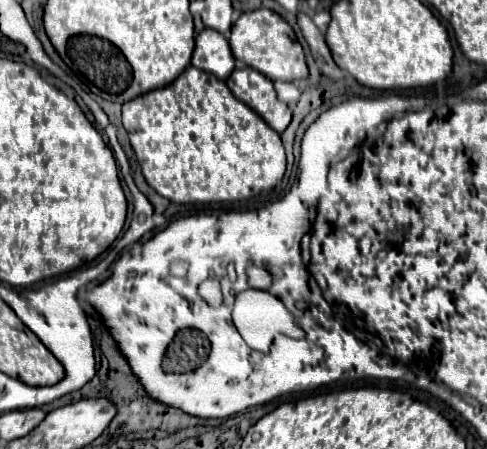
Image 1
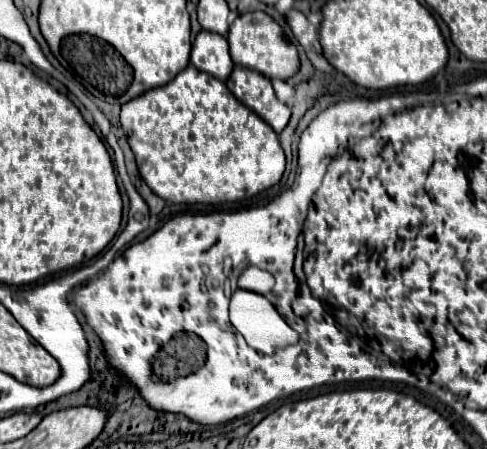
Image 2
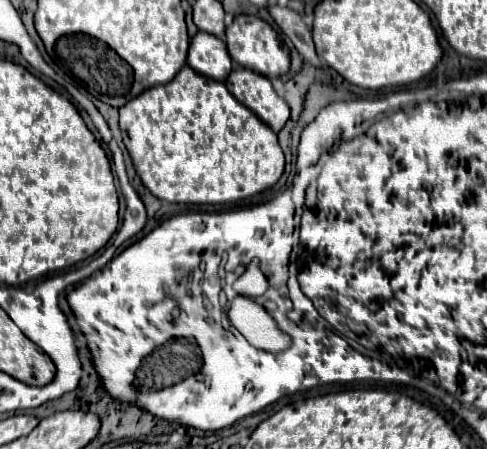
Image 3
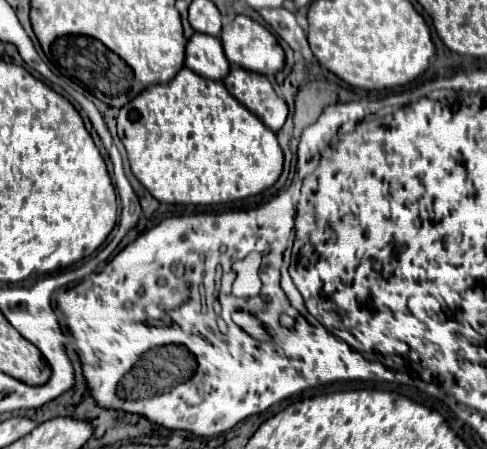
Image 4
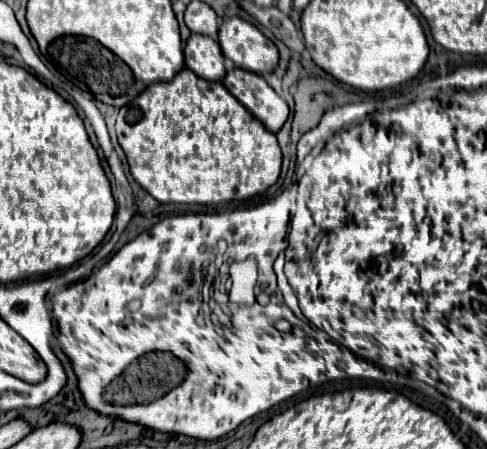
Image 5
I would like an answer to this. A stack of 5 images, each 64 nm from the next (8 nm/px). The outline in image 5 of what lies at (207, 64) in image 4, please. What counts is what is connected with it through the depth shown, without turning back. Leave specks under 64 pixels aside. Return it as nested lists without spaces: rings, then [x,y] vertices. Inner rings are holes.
[[[192,34],[184,46],[186,66],[200,78],[210,82],[220,82],[226,74],[224,56],[216,40],[200,34]]]

